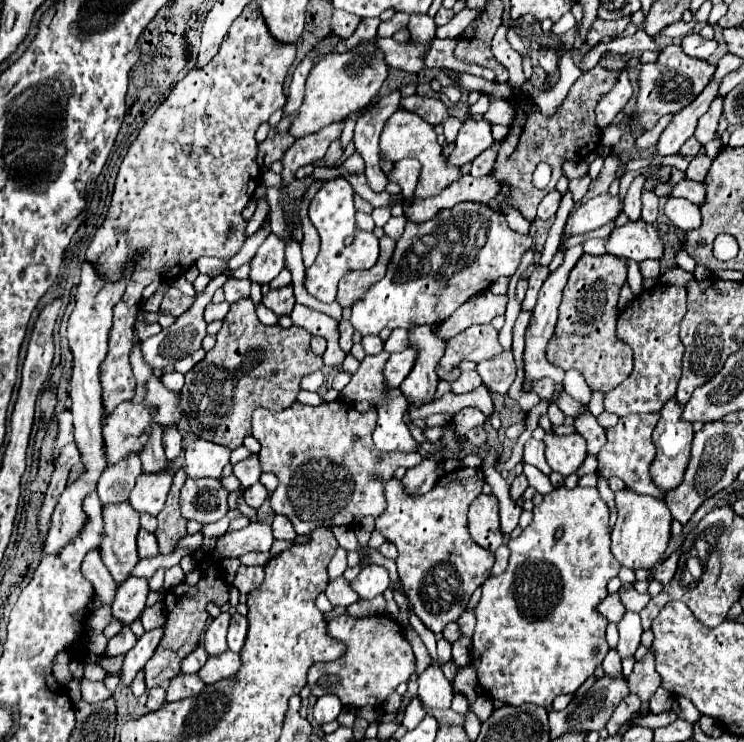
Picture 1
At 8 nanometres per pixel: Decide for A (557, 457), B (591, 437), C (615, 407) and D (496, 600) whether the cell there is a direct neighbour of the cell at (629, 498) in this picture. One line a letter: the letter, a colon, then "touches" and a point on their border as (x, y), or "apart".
A: apart
B: apart
C: apart
D: touches (612, 551)

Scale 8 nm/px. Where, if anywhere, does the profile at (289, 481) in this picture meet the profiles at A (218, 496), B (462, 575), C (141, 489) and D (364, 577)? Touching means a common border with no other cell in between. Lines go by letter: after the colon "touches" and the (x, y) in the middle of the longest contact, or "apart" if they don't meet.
A: apart
B: touches (384, 497)
C: apart
D: apart

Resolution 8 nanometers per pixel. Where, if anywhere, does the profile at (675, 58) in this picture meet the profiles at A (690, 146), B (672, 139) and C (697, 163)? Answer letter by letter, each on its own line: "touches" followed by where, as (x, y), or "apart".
A: apart
B: touches (694, 99)
C: apart

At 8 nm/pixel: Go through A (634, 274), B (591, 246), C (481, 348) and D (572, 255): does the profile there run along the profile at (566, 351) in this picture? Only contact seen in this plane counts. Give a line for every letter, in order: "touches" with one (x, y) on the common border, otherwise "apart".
A: touches (627, 270)
B: touches (594, 254)
C: apart
D: touches (557, 318)

